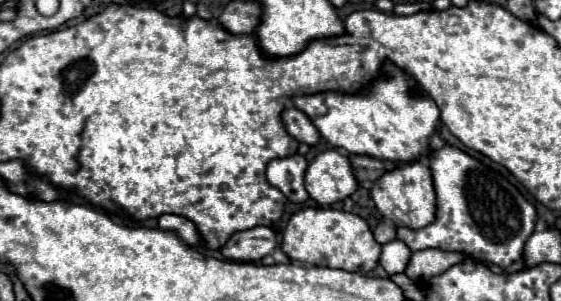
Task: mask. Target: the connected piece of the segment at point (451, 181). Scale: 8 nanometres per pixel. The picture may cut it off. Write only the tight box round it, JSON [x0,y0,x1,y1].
[397,146,537,270]

